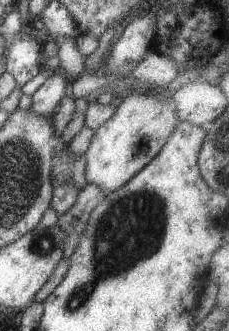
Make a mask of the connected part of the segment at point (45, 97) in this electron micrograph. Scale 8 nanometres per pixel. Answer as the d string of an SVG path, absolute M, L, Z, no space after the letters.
M62 71L52 74L44 84L34 92L29 112L50 118L60 99L65 95L65 87L72 82L70 78Z

